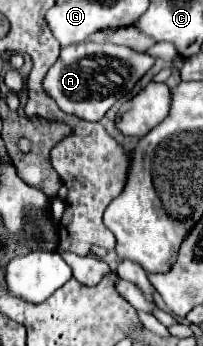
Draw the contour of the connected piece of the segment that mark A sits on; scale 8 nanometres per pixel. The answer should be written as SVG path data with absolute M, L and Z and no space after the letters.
M114 43L70 45L60 51L58 61L50 67L42 85L44 91L48 91L48 97L52 97L64 113L84 121L100 121L104 113L154 65L154 61L156 59L146 53L138 53Z

